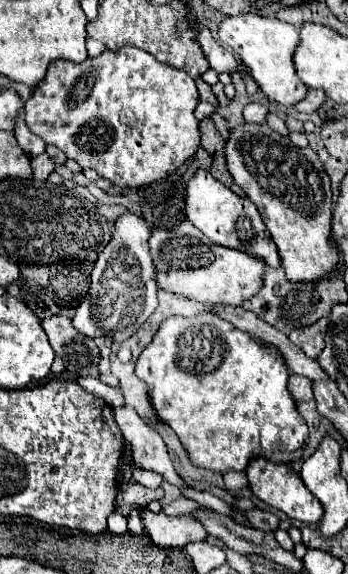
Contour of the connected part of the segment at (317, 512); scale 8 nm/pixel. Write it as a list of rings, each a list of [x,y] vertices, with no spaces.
[[[252,459],[246,467],[246,477],[248,477],[248,485],[250,491],[262,499],[264,503],[272,505],[274,509],[280,509],[282,513],[286,513],[292,519],[298,519],[302,523],[318,523],[324,515],[320,501],[304,487],[304,481],[300,479],[300,475],[290,467],[290,465],[276,465],[268,459]]]

